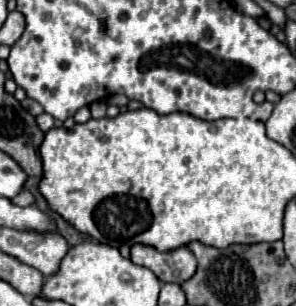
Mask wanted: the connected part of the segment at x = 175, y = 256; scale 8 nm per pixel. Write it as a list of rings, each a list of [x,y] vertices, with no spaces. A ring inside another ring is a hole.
[[[134,245],[130,259],[132,259],[132,263],[150,269],[162,283],[180,285],[186,279],[190,279],[196,271],[196,257],[186,247],[174,249],[168,253],[160,253],[154,247]]]

